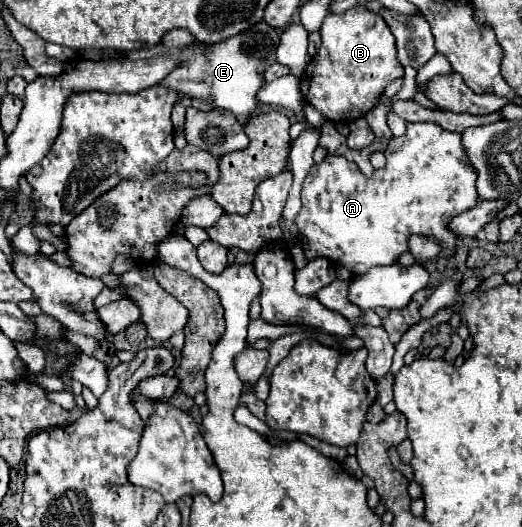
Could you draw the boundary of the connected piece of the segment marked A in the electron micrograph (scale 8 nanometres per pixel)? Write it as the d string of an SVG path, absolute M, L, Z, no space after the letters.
M407 123L407 133L405 133L403 137L393 137L393 139L391 139L391 143L387 145L385 157L387 157L387 165L385 165L383 169L377 169L371 179L367 179L367 177L359 171L359 167L357 167L355 163L347 161L343 155L327 155L321 163L315 163L315 165L311 167L309 175L307 175L305 181L303 181L303 191L301 191L303 207L301 207L299 217L297 217L297 221L295 221L297 227L299 227L299 231L307 237L307 247L305 247L307 259L313 259L313 257L321 255L321 257L331 259L335 265L347 267L353 275L355 275L355 271L357 271L357 275L363 275L365 271L369 271L369 269L375 267L375 265L391 265L391 263L395 263L397 255L401 255L403 251L407 251L407 239L409 239L411 235L415 235L415 233L417 233L417 235L423 235L423 237L433 237L443 249L453 249L453 247L455 247L457 235L453 235L453 231L449 229L449 217L455 217L455 215L459 215L459 213L469 211L469 209L475 207L477 201L479 201L477 185L475 185L475 183L477 183L477 171L473 169L473 165L469 163L469 157L465 155L465 149L463 149L463 143L461 143L461 135L459 135L459 133L451 133L451 131L447 131L447 129L443 129L443 127L435 125L435 123Z

